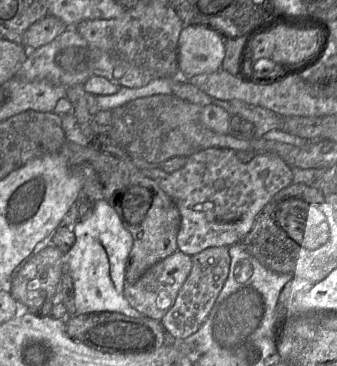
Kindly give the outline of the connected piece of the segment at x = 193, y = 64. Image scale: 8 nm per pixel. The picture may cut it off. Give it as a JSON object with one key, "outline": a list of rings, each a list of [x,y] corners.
{"outline":[[[185,25],[178,41],[178,66],[181,77],[212,73],[222,68],[225,40],[214,29]]]}

